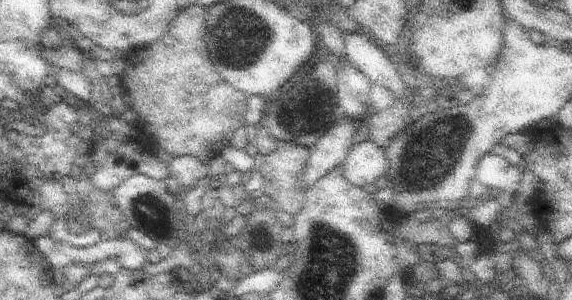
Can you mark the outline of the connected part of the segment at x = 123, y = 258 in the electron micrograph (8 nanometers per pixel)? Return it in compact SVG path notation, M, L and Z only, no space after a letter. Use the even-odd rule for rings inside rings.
M50 235L34 237L32 239L34 247L44 255L44 259L50 263L52 269L64 269L68 265L82 265L82 267L92 267L94 263L102 263L106 259L116 259L122 269L128 271L142 271L144 265L148 265L148 249L124 239L100 239L96 237L92 247L80 249L80 247L70 247L68 243L52 243Z

